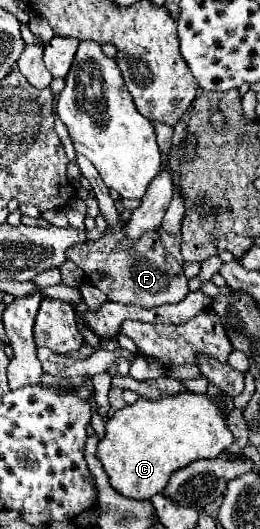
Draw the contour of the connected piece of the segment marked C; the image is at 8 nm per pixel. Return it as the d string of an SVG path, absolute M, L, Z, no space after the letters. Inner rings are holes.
M185 392L159 400L139 398L135 404L117 410L105 422L105 436L99 440L97 458L119 494L133 500L151 500L153 494L165 490L173 472L195 460L219 456L231 442L233 434L217 404L207 394Z

